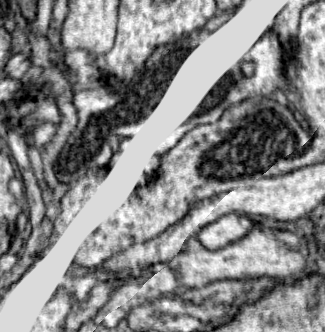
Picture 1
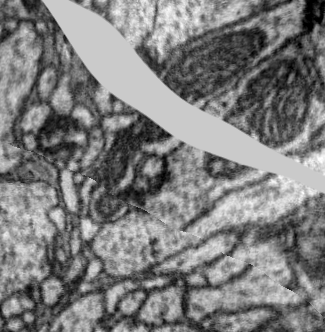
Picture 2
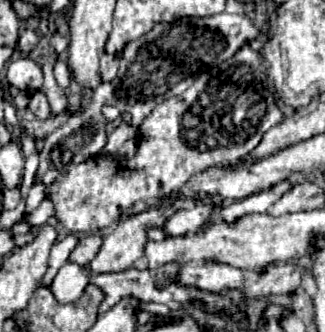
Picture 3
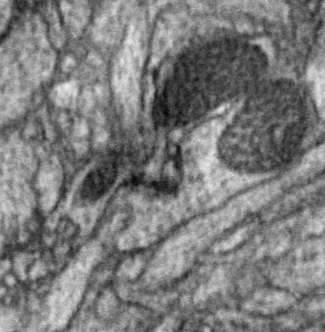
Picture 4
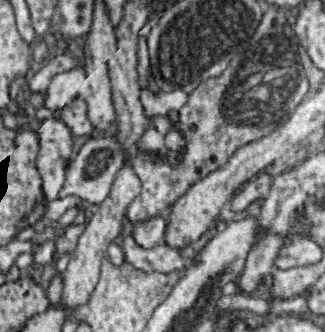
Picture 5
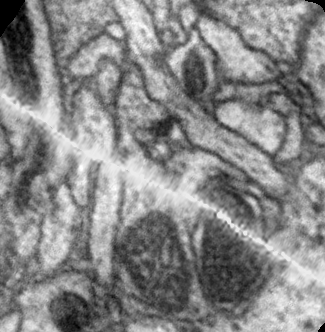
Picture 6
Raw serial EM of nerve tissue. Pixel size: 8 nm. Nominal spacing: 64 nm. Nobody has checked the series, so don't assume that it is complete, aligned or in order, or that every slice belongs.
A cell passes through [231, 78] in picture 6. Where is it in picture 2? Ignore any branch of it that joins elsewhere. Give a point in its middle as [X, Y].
[57, 215]

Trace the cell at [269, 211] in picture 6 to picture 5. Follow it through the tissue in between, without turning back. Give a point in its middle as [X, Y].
[141, 8]

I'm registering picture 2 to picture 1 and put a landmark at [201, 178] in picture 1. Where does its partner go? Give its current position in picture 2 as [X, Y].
[210, 177]

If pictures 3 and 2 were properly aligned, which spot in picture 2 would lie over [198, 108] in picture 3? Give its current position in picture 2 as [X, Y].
[240, 109]

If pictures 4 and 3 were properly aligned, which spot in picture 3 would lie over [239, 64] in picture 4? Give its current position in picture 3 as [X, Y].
[199, 44]

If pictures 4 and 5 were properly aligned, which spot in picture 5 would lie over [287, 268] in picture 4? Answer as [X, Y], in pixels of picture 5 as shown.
[299, 220]

